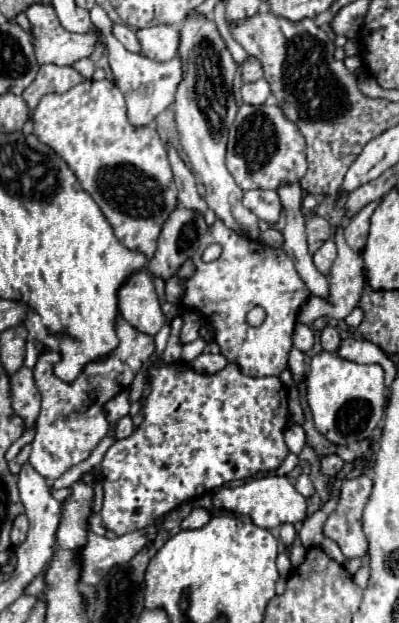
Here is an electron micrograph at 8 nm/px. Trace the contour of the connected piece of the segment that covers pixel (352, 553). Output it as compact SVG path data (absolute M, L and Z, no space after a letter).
M362 473L342 483L338 507L324 525L324 535L338 543L346 559L362 559L368 553L368 539L362 531L362 511L372 491L372 479Z

